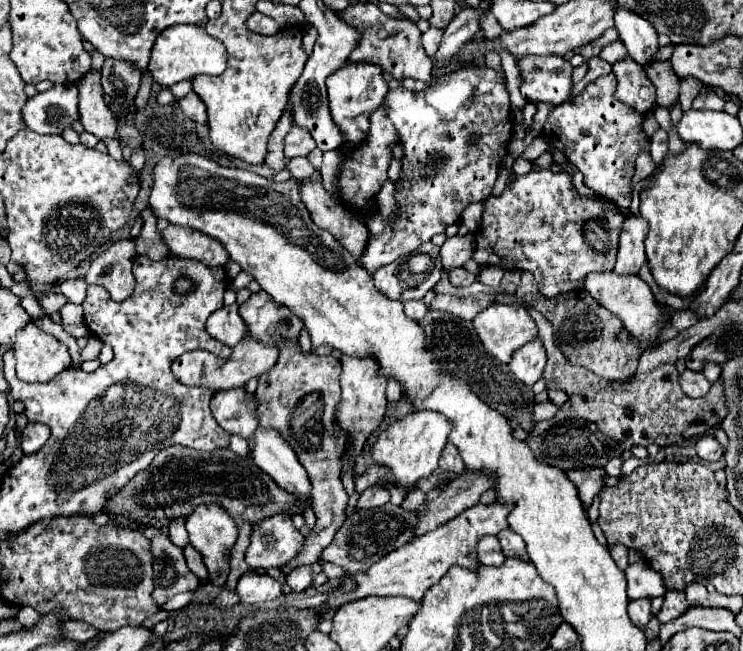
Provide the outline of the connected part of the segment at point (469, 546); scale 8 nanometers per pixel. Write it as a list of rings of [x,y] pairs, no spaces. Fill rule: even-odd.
[[[494,501],[490,505],[478,503],[470,509],[466,509],[464,513],[456,515],[452,521],[444,523],[442,527],[426,533],[424,537],[416,537],[412,539],[408,545],[388,553],[386,557],[382,557],[376,565],[370,567],[368,573],[358,573],[354,575],[354,581],[358,583],[356,591],[336,597],[330,603],[326,603],[326,607],[340,607],[352,599],[362,599],[364,595],[378,595],[378,597],[408,597],[412,601],[422,601],[424,593],[438,583],[452,565],[458,567],[466,567],[476,571],[480,567],[478,561],[478,551],[476,545],[484,535],[498,535],[502,529],[508,529],[508,513],[512,511],[512,503],[500,503]]]

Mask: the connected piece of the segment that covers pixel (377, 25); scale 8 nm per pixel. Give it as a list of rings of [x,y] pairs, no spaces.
[[[366,1],[366,3],[352,3],[342,13],[338,13],[342,21],[348,25],[360,29],[360,43],[350,53],[350,61],[368,61],[378,63],[384,71],[388,71],[394,79],[402,81],[406,77],[430,83],[432,81],[432,59],[424,53],[424,47],[420,45],[420,29],[416,23],[412,23],[406,17],[390,17],[384,15],[378,5]]]

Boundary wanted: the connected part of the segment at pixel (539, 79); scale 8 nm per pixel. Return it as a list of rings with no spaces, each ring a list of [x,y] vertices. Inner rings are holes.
[[[528,55],[518,63],[522,73],[520,93],[524,99],[560,105],[572,95],[572,65],[558,55]]]

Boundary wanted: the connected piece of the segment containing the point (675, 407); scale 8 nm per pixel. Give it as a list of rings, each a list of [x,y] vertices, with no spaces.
[[[528,309],[538,325],[538,337],[546,349],[546,369],[544,381],[548,389],[562,389],[568,393],[568,401],[560,411],[548,419],[534,423],[526,443],[534,451],[536,459],[558,469],[584,469],[584,467],[604,467],[612,457],[622,455],[634,445],[676,445],[688,439],[696,439],[726,417],[726,397],[724,379],[720,377],[704,397],[692,399],[678,385],[676,365],[664,363],[650,373],[636,373],[622,381],[608,381],[584,367],[568,365],[566,357],[554,343],[554,331],[550,321],[546,321],[534,309]]]

